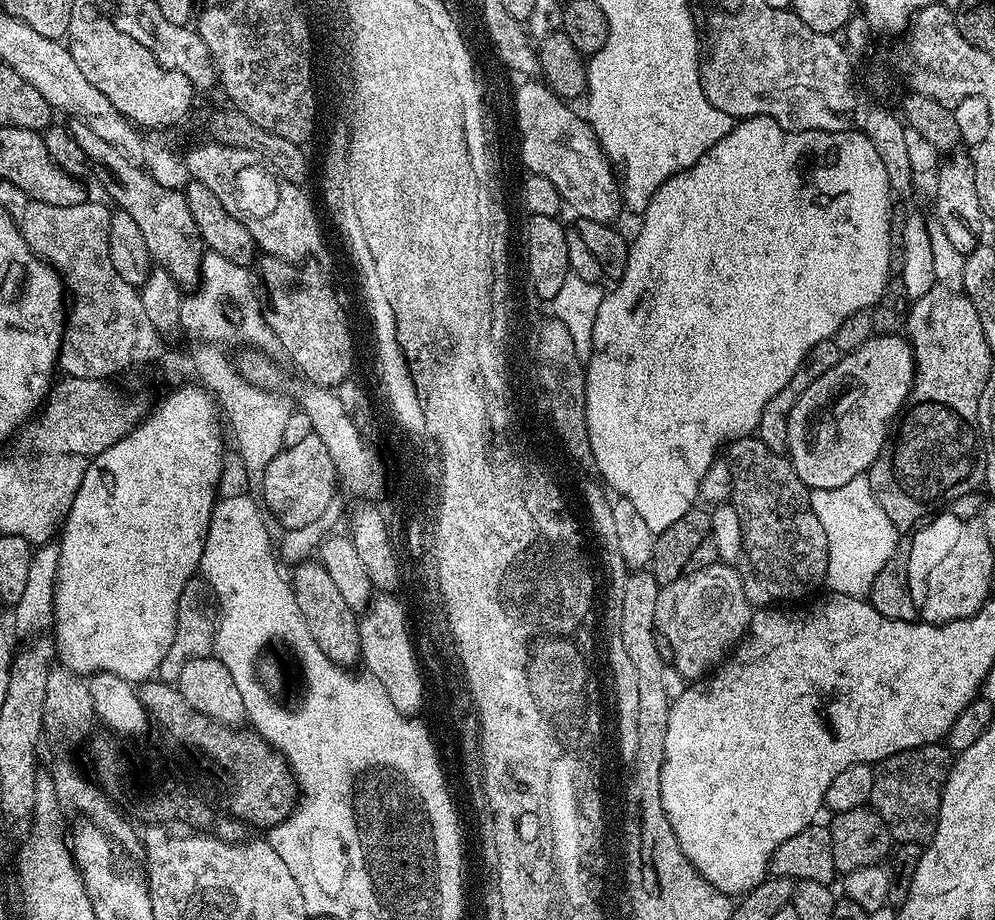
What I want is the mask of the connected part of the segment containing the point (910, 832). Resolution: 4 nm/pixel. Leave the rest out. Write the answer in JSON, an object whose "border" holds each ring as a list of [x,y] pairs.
{"border":[[[943,743],[923,744],[888,757],[875,769],[870,807],[879,814],[896,844],[927,845],[936,833],[944,783],[954,756]]]}

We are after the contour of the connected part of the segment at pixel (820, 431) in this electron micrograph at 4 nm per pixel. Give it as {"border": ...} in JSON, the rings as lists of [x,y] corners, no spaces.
{"border":[[[873,335],[872,339],[858,346],[858,350],[843,353],[838,363],[826,370],[826,374],[806,386],[788,415],[786,456],[791,460],[798,478],[808,489],[846,486],[850,478],[867,473],[884,448],[890,425],[900,415],[915,376],[916,359],[912,353],[912,345],[903,335]]]}

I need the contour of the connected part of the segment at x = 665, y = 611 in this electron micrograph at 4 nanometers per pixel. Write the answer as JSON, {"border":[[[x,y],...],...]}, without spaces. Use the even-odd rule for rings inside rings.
{"border":[[[719,562],[707,566],[704,570],[684,573],[674,582],[663,585],[658,594],[656,630],[666,648],[668,643],[668,648],[672,651],[671,667],[673,664],[677,674],[685,676],[685,681],[688,682],[695,682],[709,675],[744,639],[744,633],[748,631],[748,624],[752,621],[753,611],[753,606],[748,603],[743,592],[742,578],[731,564]]]}

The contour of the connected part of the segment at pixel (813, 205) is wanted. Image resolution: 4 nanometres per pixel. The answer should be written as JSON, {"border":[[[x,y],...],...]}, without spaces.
{"border":[[[750,116],[733,123],[730,134],[722,138],[722,142],[714,142],[710,150],[706,150],[690,167],[684,171],[674,174],[662,187],[650,198],[646,210],[639,217],[640,229],[636,232],[636,241],[631,241],[628,250],[628,261],[626,270],[622,278],[615,285],[613,292],[609,291],[604,297],[604,301],[598,306],[598,318],[594,318],[594,334],[592,335],[592,356],[586,362],[586,371],[583,373],[582,382],[586,386],[586,422],[588,423],[588,433],[590,434],[590,446],[596,459],[596,471],[602,477],[603,483],[616,496],[625,496],[630,502],[634,502],[634,507],[638,509],[638,514],[642,514],[642,519],[650,530],[659,533],[666,530],[666,526],[674,526],[682,514],[686,514],[697,503],[700,494],[700,479],[706,474],[706,470],[717,459],[722,446],[740,437],[755,433],[758,422],[762,418],[762,410],[766,410],[766,402],[782,390],[794,378],[798,371],[798,366],[810,354],[814,346],[823,340],[831,340],[838,326],[850,318],[850,314],[867,312],[873,304],[878,302],[878,298],[889,287],[890,277],[890,214],[894,201],[894,193],[890,182],[886,178],[886,166],[882,158],[878,158],[878,150],[874,150],[874,142],[870,142],[863,132],[849,130],[847,132],[788,132],[768,116]]]}

